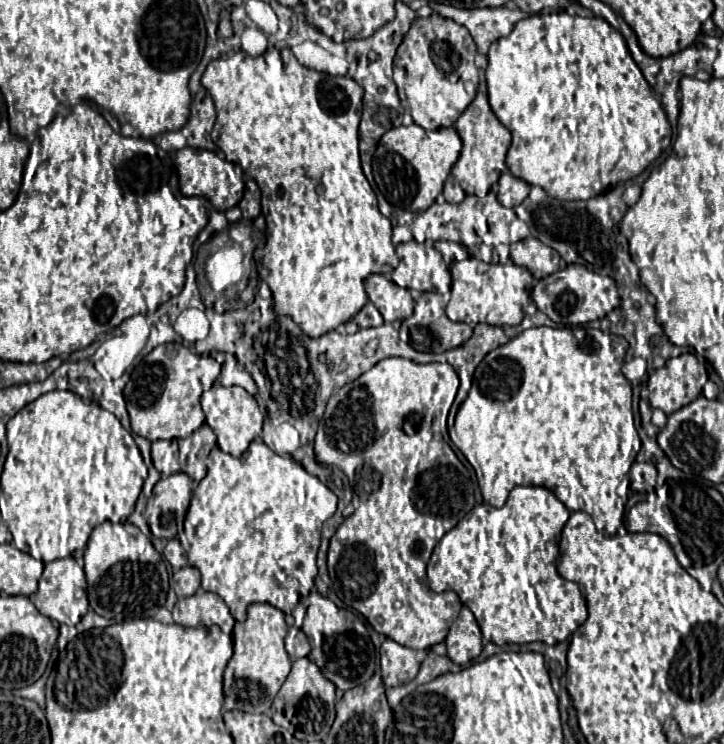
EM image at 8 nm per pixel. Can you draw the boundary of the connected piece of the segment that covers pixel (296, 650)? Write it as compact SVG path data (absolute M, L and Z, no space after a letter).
M295 626L289 628L289 634L285 638L285 649L289 652L289 656L293 660L303 658L303 656L307 656L311 652L311 646L309 646L307 636L299 628L295 628Z

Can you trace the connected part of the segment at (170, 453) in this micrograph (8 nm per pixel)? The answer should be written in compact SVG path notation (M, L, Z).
M157 440L151 444L151 458L154 467L162 477L179 472L178 440Z

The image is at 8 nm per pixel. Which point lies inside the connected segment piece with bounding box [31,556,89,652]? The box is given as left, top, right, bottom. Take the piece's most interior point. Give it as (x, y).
(62, 591)

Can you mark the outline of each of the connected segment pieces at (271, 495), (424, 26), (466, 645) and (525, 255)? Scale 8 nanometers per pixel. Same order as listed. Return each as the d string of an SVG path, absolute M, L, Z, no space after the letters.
M255 438L249 444L247 452L241 458L233 458L231 454L225 454L219 448L213 448L211 454L209 454L207 476L195 488L193 498L191 498L189 512L187 512L185 517L184 532L187 541L184 542L183 547L189 564L195 566L201 572L201 588L207 590L207 592L213 592L213 594L221 596L237 622L243 622L245 620L247 606L253 604L253 602L267 602L267 604L275 606L277 610L281 610L283 614L289 616L295 610L295 606L299 604L299 600L303 596L307 596L311 592L311 588L315 586L315 578L317 578L317 564L315 564L315 560L317 560L317 550L319 550L319 530L321 530L321 524L335 514L335 510L337 510L337 496L317 476L307 474L301 464L297 464L295 460L291 460L291 456L279 456L279 454L275 454L261 438Z
M431 14L429 18L415 18L397 50L393 64L393 81L397 88L404 88L408 110L415 124L425 130L455 124L477 92L479 70L473 62L475 52L477 46L469 30L453 20L437 14Z
M463 606L459 618L451 624L451 630L445 638L447 644L447 656L455 662L455 664L469 664L471 660L475 660L481 650L483 650L483 640L481 640L481 630L479 624L473 616L473 612Z
M529 236L521 242L511 244L511 260L517 266L527 268L537 280L541 280L541 278L549 276L551 272L559 270L561 256L553 248L545 246L537 238Z

